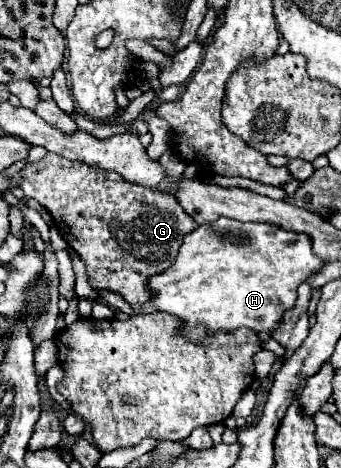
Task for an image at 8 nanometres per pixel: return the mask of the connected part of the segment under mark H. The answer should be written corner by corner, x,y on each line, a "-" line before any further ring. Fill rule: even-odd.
223,216
217,222
199,226
187,234
183,248
179,250
179,258
171,264
171,268
159,276
151,276
151,302
157,306
157,310
183,318
185,330
179,330
179,334
185,334
189,340
207,340
219,330
235,330
241,326
255,332
269,332
281,322
283,314
295,306
299,284
303,284
323,266
325,262
313,254
311,238
307,234
297,234
277,224
237,222

